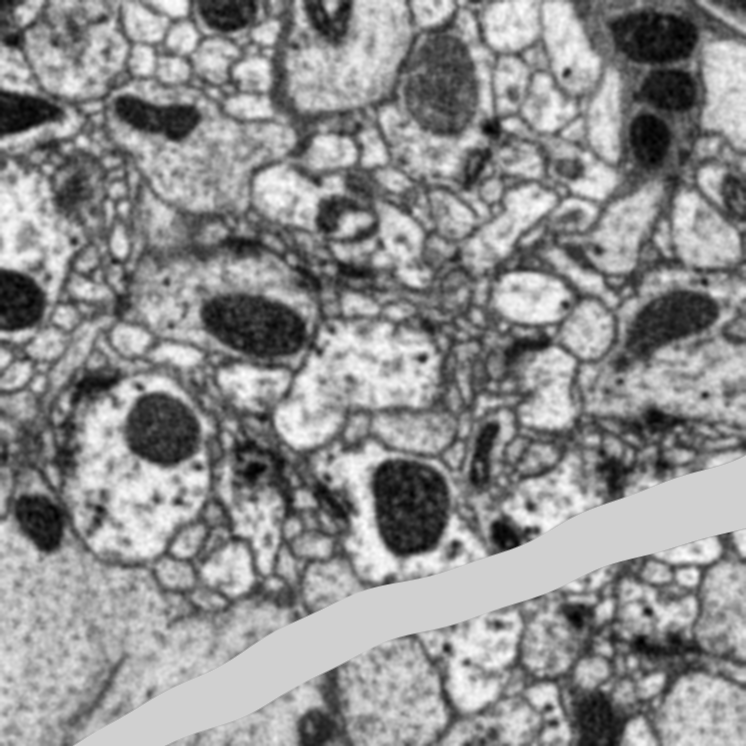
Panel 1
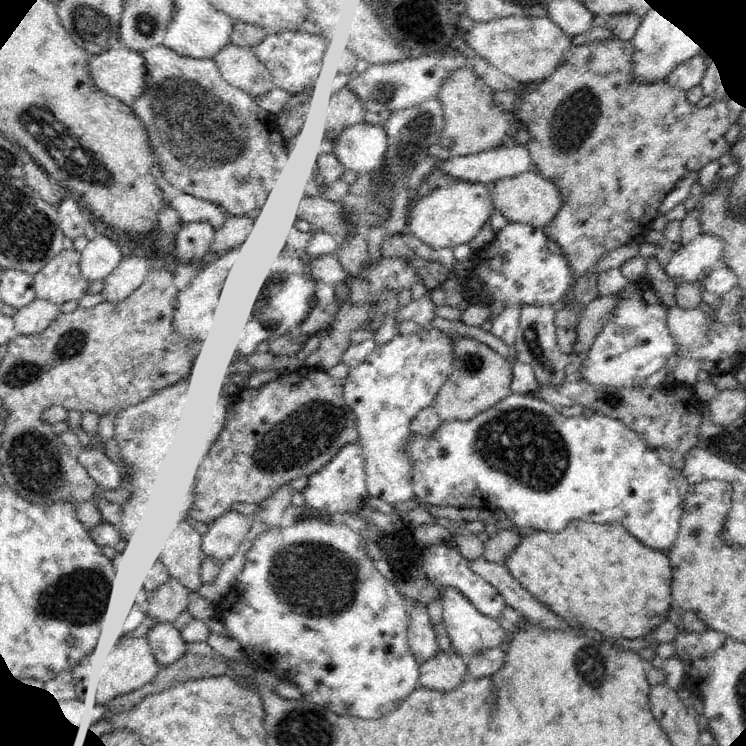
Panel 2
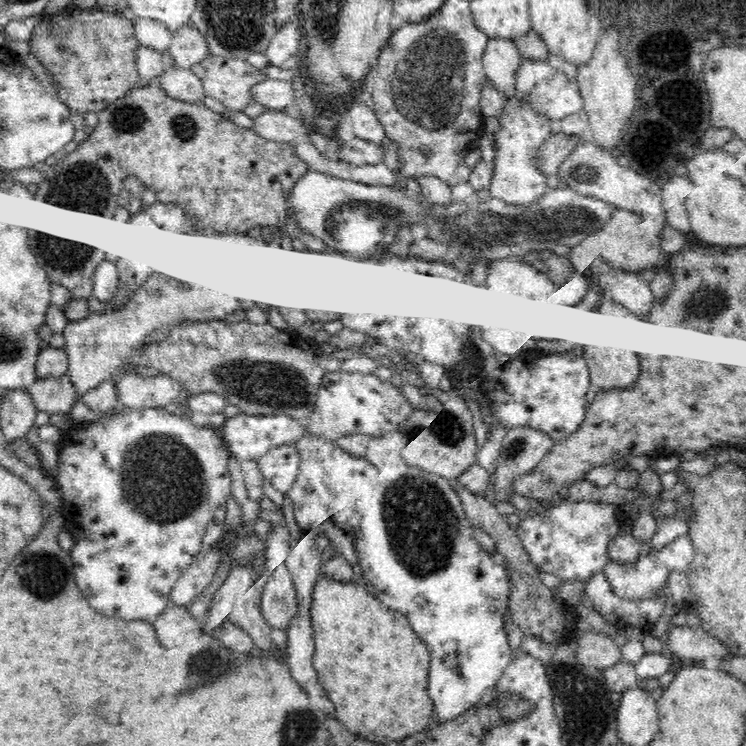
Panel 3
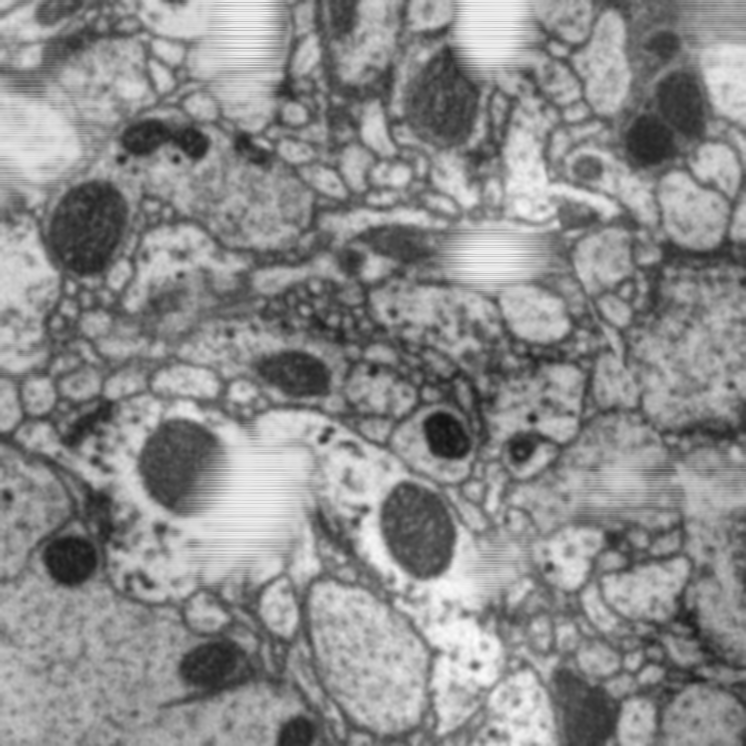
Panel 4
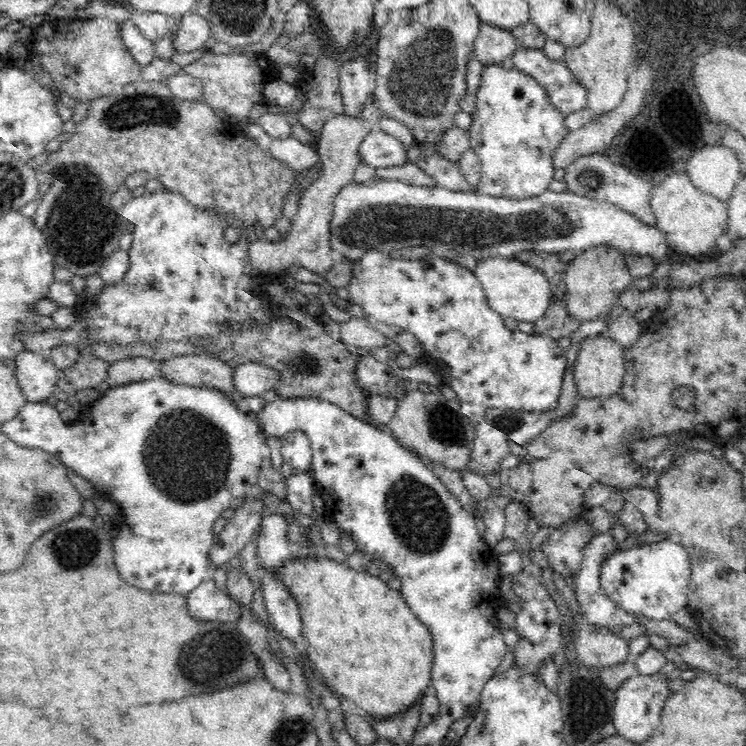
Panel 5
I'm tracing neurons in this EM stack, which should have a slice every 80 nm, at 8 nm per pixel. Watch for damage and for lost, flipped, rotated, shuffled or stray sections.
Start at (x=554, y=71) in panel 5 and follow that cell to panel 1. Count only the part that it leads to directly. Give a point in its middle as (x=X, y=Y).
(x=548, y=111)

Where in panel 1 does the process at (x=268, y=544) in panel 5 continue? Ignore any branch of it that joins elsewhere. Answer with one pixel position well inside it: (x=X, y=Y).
(x=231, y=571)

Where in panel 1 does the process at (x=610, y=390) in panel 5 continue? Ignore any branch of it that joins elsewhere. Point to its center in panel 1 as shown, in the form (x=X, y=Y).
(x=589, y=332)

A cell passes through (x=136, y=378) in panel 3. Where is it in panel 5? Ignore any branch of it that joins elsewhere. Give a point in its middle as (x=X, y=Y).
(x=195, y=370)

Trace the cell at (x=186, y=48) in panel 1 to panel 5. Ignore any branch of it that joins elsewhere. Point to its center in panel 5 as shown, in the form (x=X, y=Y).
(x=193, y=33)

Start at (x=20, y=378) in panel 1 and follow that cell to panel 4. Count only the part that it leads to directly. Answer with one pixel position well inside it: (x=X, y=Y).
(x=39, y=393)

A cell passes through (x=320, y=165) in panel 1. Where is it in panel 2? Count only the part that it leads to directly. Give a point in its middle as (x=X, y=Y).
(x=194, y=241)

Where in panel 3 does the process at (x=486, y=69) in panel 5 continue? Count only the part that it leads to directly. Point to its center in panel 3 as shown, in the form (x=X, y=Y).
(x=514, y=181)

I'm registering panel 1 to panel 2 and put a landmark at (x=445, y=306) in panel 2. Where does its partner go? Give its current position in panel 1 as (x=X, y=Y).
(x=457, y=347)

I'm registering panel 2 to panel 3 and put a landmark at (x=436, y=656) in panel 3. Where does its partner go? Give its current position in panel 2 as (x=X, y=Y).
(x=622, y=521)

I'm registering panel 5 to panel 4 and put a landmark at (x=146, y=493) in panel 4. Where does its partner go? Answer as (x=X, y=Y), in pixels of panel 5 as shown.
(x=148, y=483)

